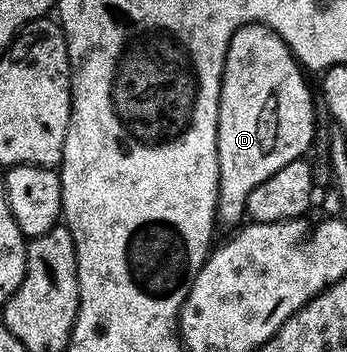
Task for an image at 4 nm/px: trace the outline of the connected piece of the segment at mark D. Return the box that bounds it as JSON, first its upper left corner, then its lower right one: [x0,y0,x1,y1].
[217,22,317,227]

